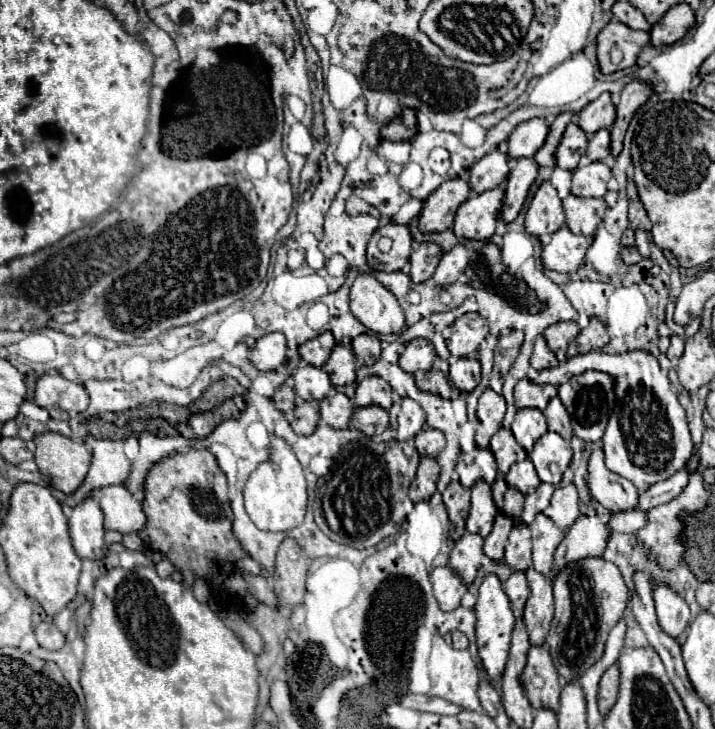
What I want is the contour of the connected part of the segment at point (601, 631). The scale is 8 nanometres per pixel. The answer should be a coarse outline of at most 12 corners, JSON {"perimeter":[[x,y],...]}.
{"perimeter":[[602,557],[554,577],[546,643],[562,679],[602,657],[630,599]]}

